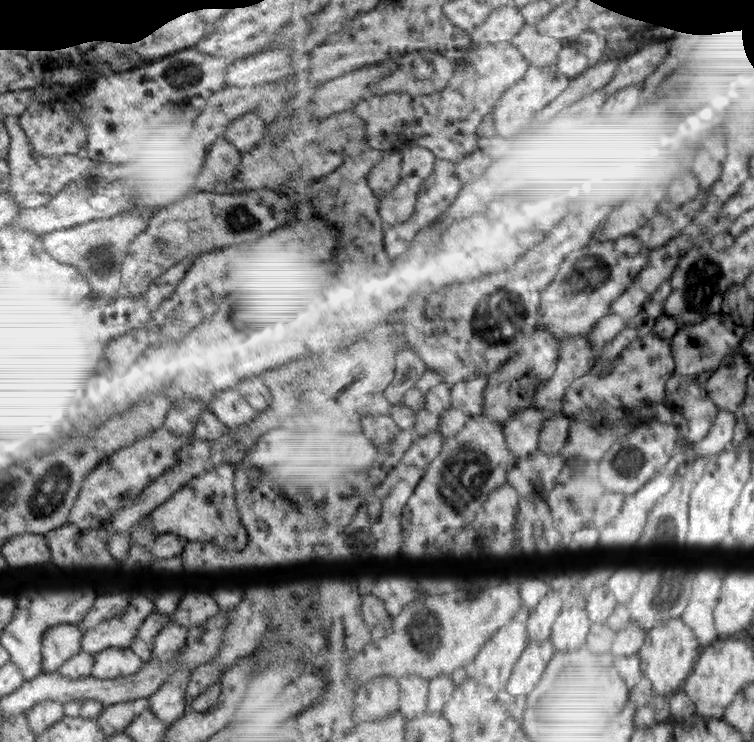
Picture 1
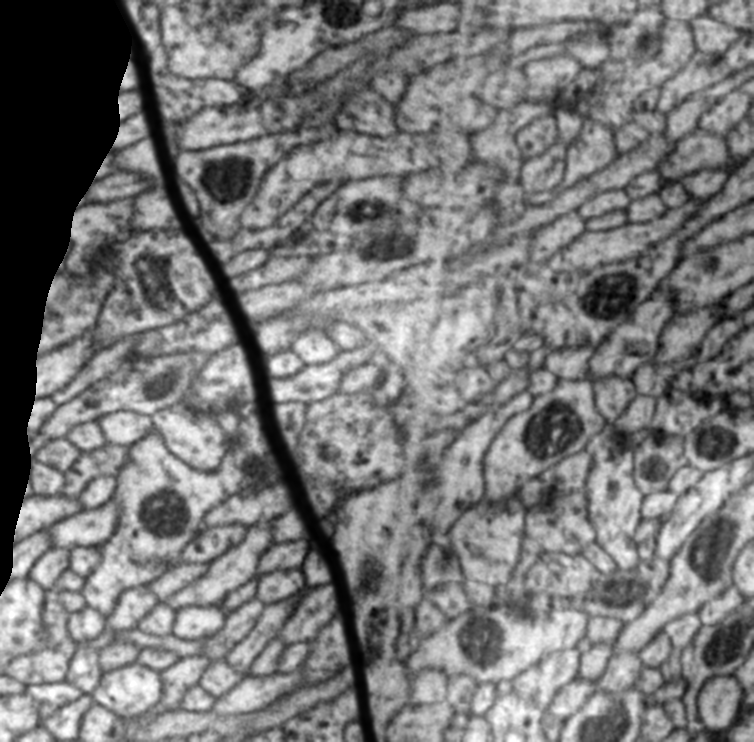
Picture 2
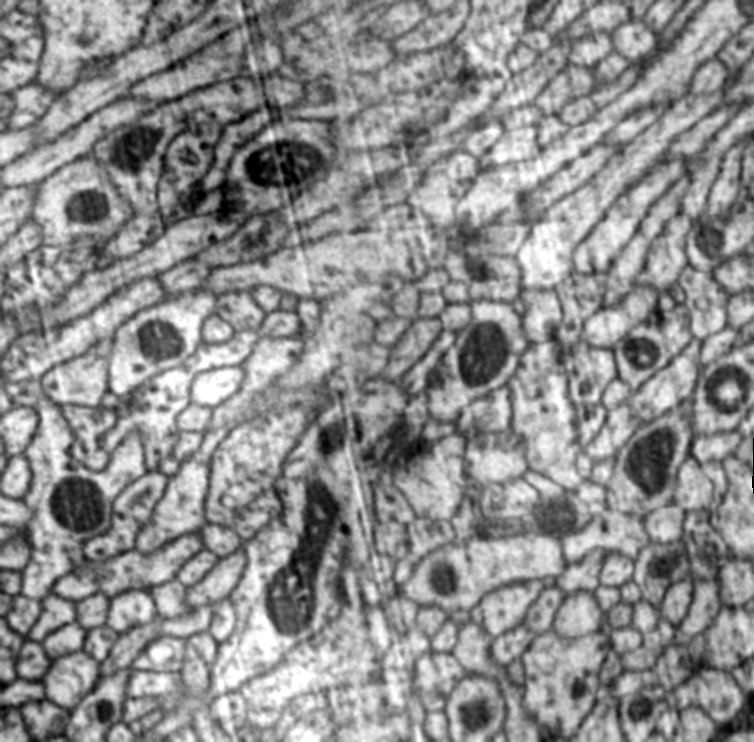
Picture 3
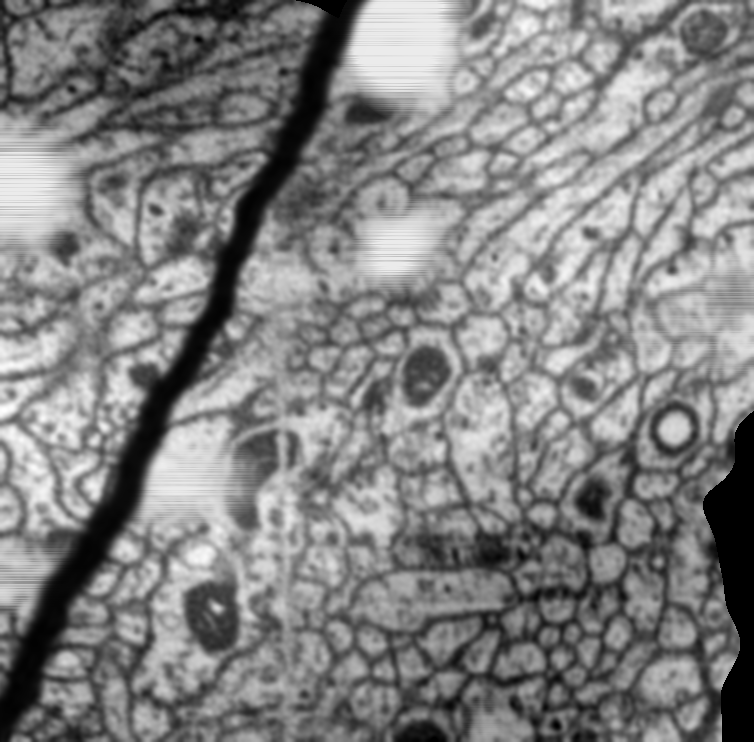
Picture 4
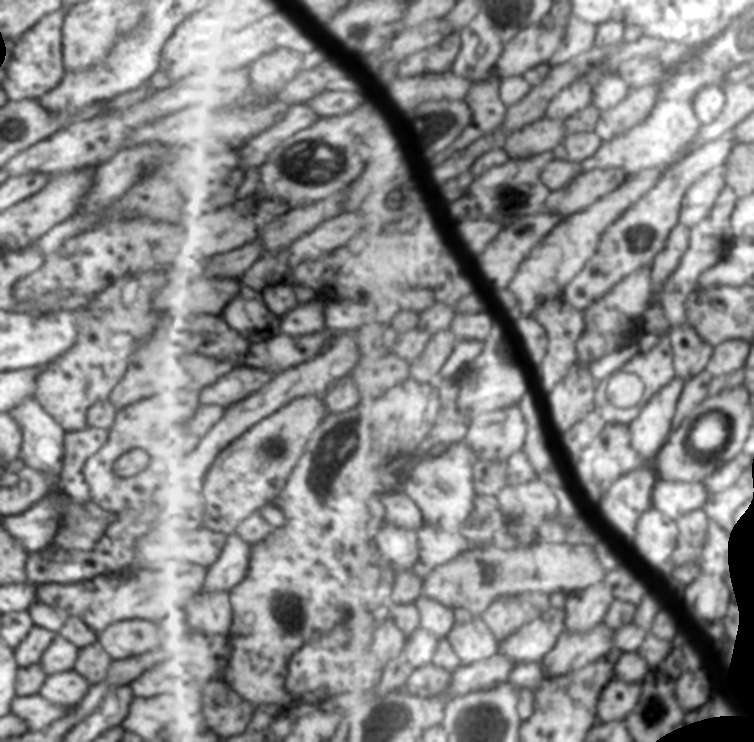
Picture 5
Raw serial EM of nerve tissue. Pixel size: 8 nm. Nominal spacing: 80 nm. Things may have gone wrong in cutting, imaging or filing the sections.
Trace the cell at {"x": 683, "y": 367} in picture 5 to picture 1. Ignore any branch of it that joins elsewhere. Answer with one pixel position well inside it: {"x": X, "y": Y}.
{"x": 693, "y": 411}

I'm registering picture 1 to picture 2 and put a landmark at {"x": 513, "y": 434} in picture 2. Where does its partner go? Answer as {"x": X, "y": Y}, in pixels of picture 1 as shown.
{"x": 427, "y": 484}

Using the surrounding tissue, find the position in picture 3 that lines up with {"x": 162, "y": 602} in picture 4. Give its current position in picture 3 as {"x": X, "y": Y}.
{"x": 244, "y": 588}

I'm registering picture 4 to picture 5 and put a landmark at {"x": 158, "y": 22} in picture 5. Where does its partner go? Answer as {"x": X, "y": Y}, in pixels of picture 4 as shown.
{"x": 98, "y": 41}

